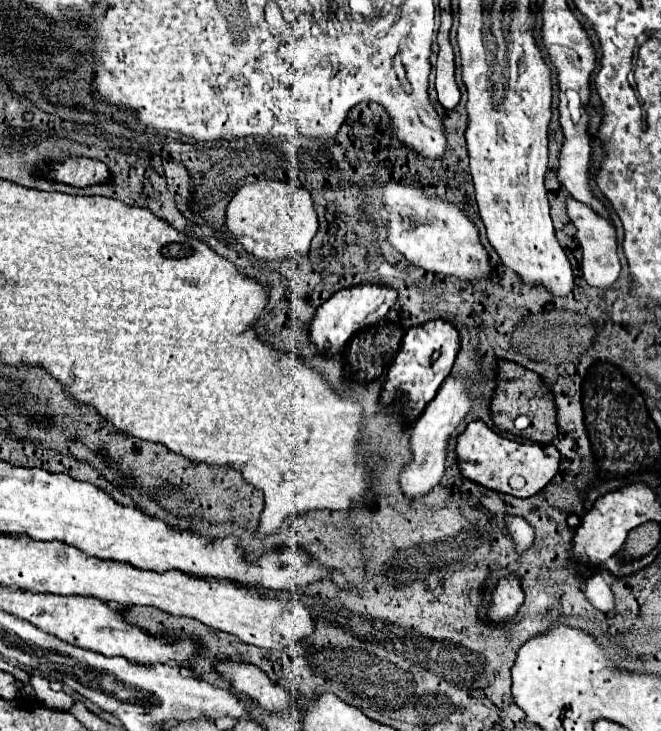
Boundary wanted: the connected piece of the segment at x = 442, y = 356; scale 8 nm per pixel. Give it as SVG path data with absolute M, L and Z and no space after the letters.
M434 319L408 329L408 333L402 339L400 351L390 365L382 391L382 403L390 403L392 399L396 399L396 395L406 395L406 419L408 423L412 423L422 413L430 397L436 395L442 381L450 375L458 349L460 349L460 335L450 321Z

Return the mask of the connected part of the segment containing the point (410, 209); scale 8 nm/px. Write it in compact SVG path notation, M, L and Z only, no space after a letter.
M389 182L382 185L382 201L390 213L390 243L412 263L432 273L476 279L490 273L488 253L480 245L476 225L452 203L426 197L417 187Z

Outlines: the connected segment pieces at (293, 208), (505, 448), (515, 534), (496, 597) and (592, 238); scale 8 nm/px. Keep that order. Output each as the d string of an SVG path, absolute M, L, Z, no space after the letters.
M258 179L244 185L232 197L226 211L226 225L248 253L256 255L258 259L274 261L286 259L292 253L308 253L310 241L318 231L318 217L312 195L298 183Z
M472 421L466 427L466 431L458 437L456 453L460 471L468 479L492 491L508 493L514 497L532 497L540 493L552 481L560 467L560 453L554 445L540 447L538 443L520 443L506 439L492 431L484 421Z
M506 517L506 529L516 543L516 551L526 551L534 541L534 529L522 517Z
M516 575L500 579L492 593L492 607L488 611L488 617L492 623L510 621L522 603L524 603L524 593L520 587L520 579Z
M572 197L566 199L566 209L568 209L568 217L578 227L578 241L580 241L582 253L584 253L582 273L584 273L586 283L592 285L592 287L598 287L598 289L610 287L618 279L618 273L620 273L620 259L618 259L618 253L616 253L618 241L616 241L614 227L606 219L596 215L588 205L578 203Z

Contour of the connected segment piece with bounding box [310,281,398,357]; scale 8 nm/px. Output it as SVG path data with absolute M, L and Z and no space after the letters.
M364 281L360 285L342 289L338 293L334 293L326 303L320 305L320 309L310 325L310 339L318 349L328 351L328 357L332 357L348 343L348 339L356 331L380 321L396 301L398 301L398 291L394 287L388 287L382 283Z

